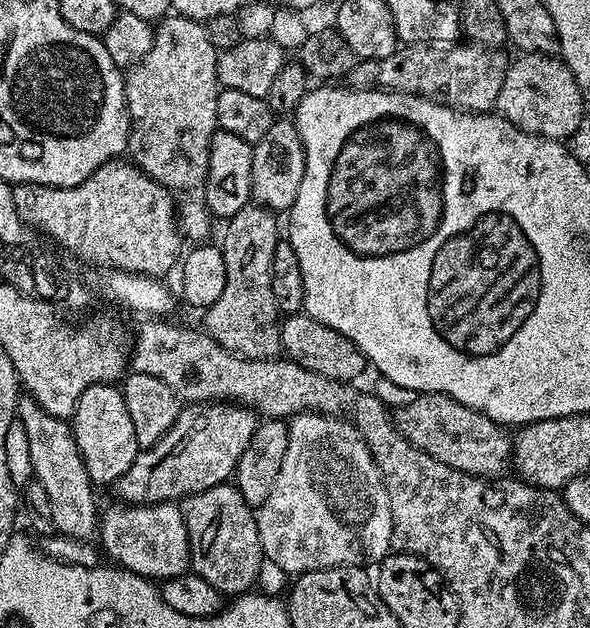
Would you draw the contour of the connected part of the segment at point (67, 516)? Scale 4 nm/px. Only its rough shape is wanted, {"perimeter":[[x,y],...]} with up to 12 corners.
{"perimeter":[[16,403],[57,534],[98,533],[94,483],[71,424]]}

